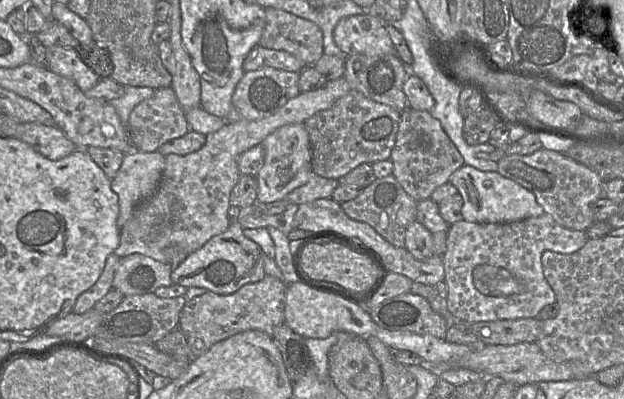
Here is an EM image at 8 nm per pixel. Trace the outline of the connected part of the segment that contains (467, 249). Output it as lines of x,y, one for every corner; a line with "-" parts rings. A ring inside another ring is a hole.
544,214
540,217
531,217
522,221
513,223
495,223
495,224
479,224
471,223
465,220
458,221
450,225
448,230
448,238
446,242
446,251
442,256
445,278
444,282
448,288
448,295
445,298
447,309
455,316
458,322
453,323
466,323
473,324
479,321
494,321
501,319
525,319
525,318
536,318
539,312
545,306
551,305
556,302
556,296
544,277
542,268
542,255
546,251
553,251
561,254
572,254
580,250
589,240
586,231
575,231
566,229
560,226
552,216

